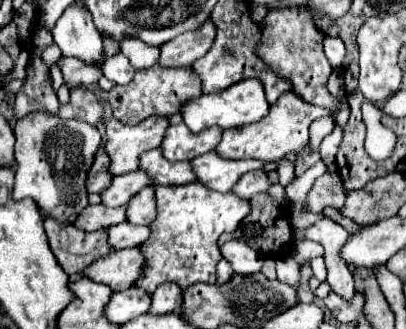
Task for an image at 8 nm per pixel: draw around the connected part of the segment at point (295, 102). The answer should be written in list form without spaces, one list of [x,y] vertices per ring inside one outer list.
[[[284,93],[276,105],[270,107],[270,113],[258,123],[228,129],[222,133],[220,143],[216,145],[216,153],[224,159],[258,159],[258,161],[280,161],[288,151],[300,153],[308,145],[308,127],[314,119],[332,115],[324,107],[310,105],[302,101],[296,93]]]

